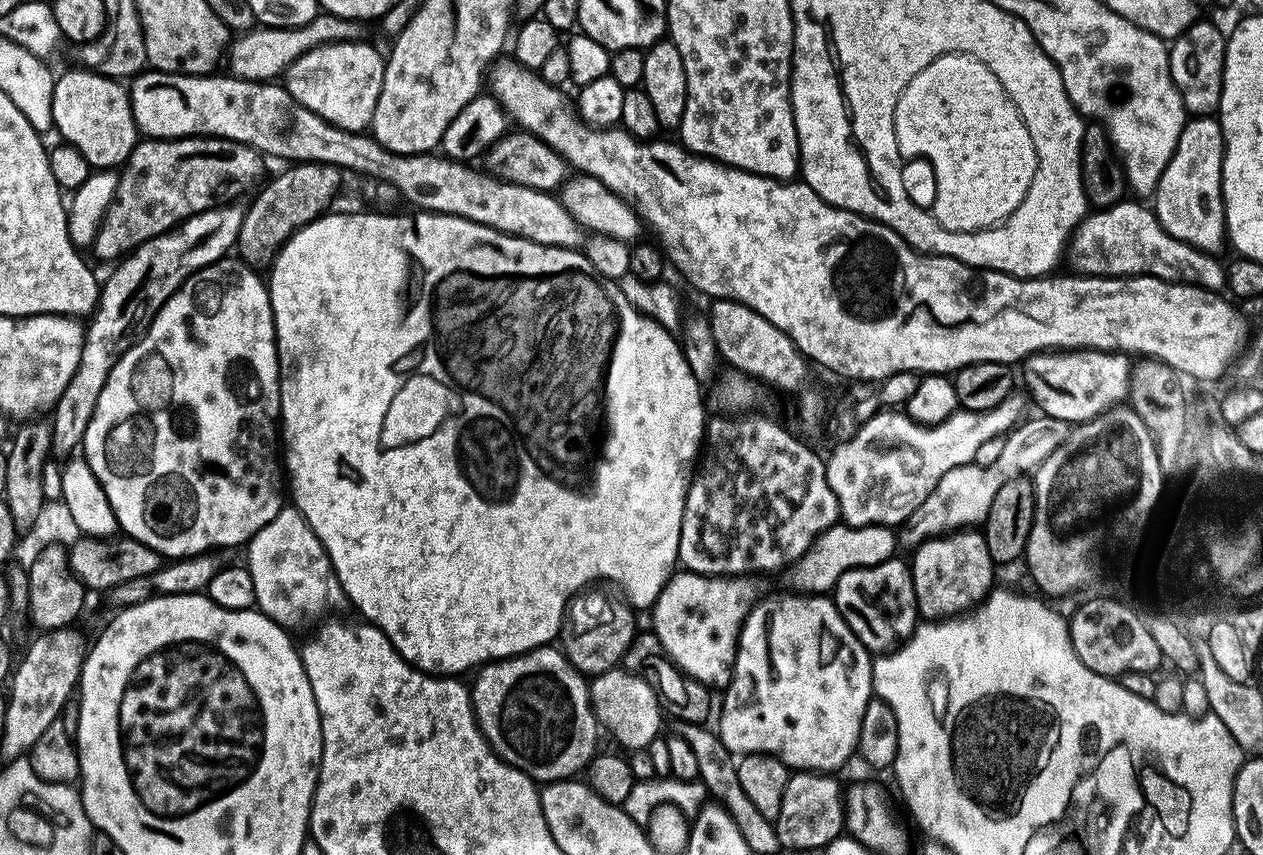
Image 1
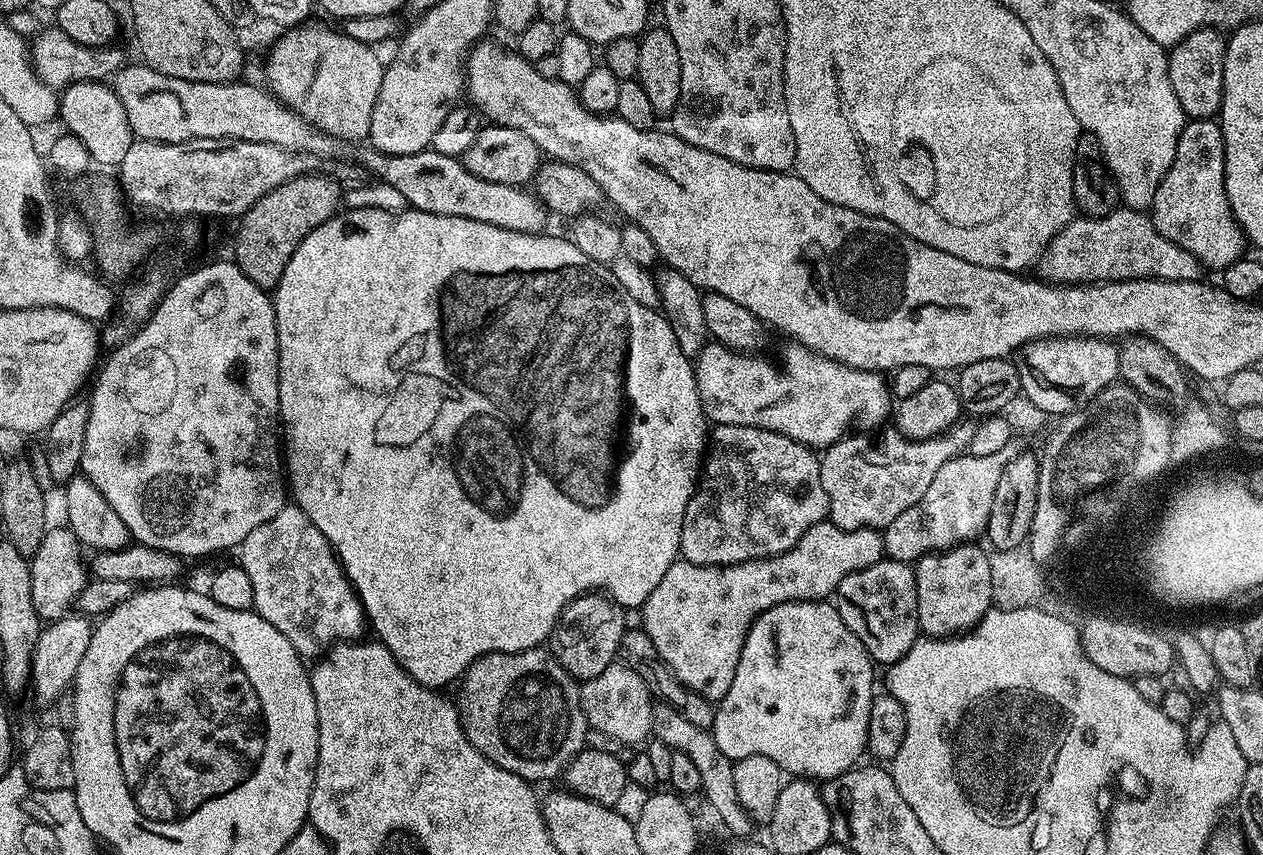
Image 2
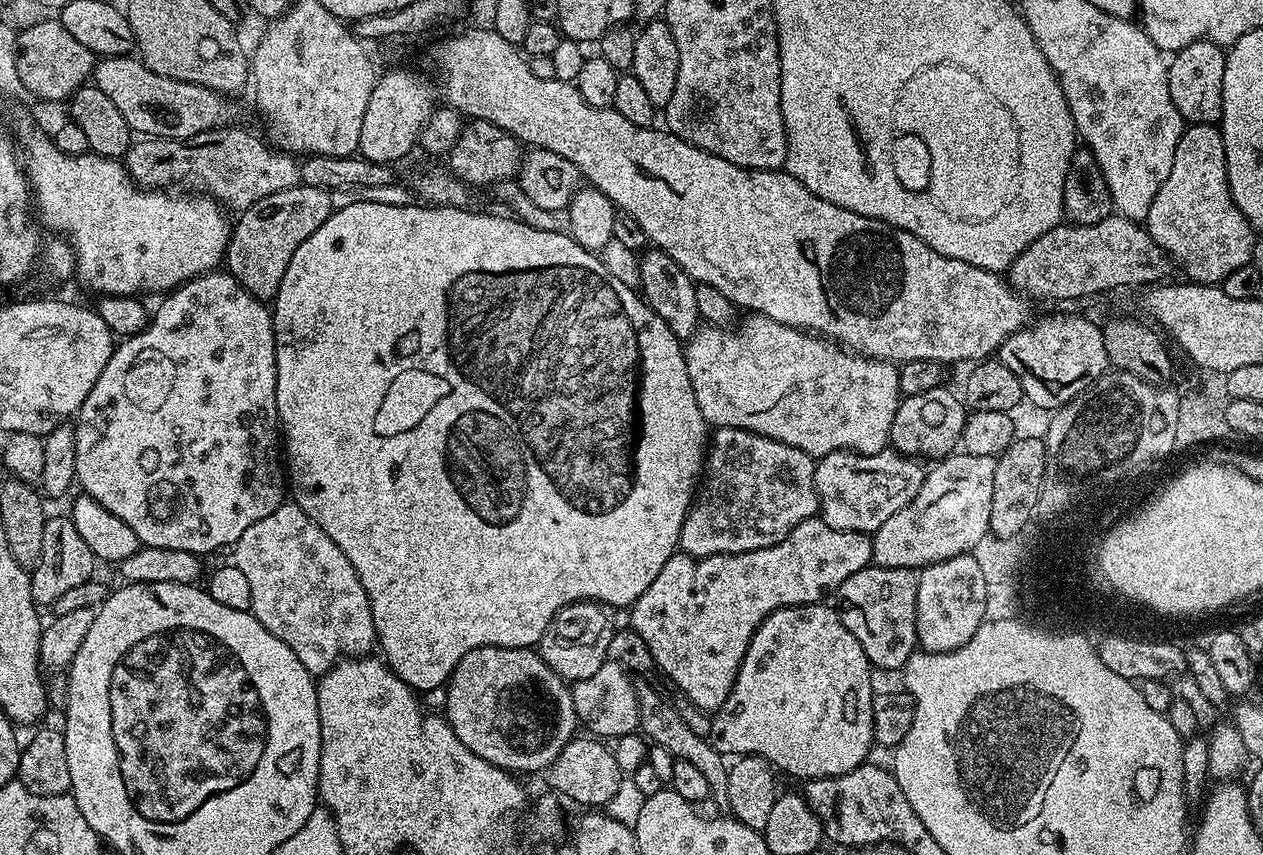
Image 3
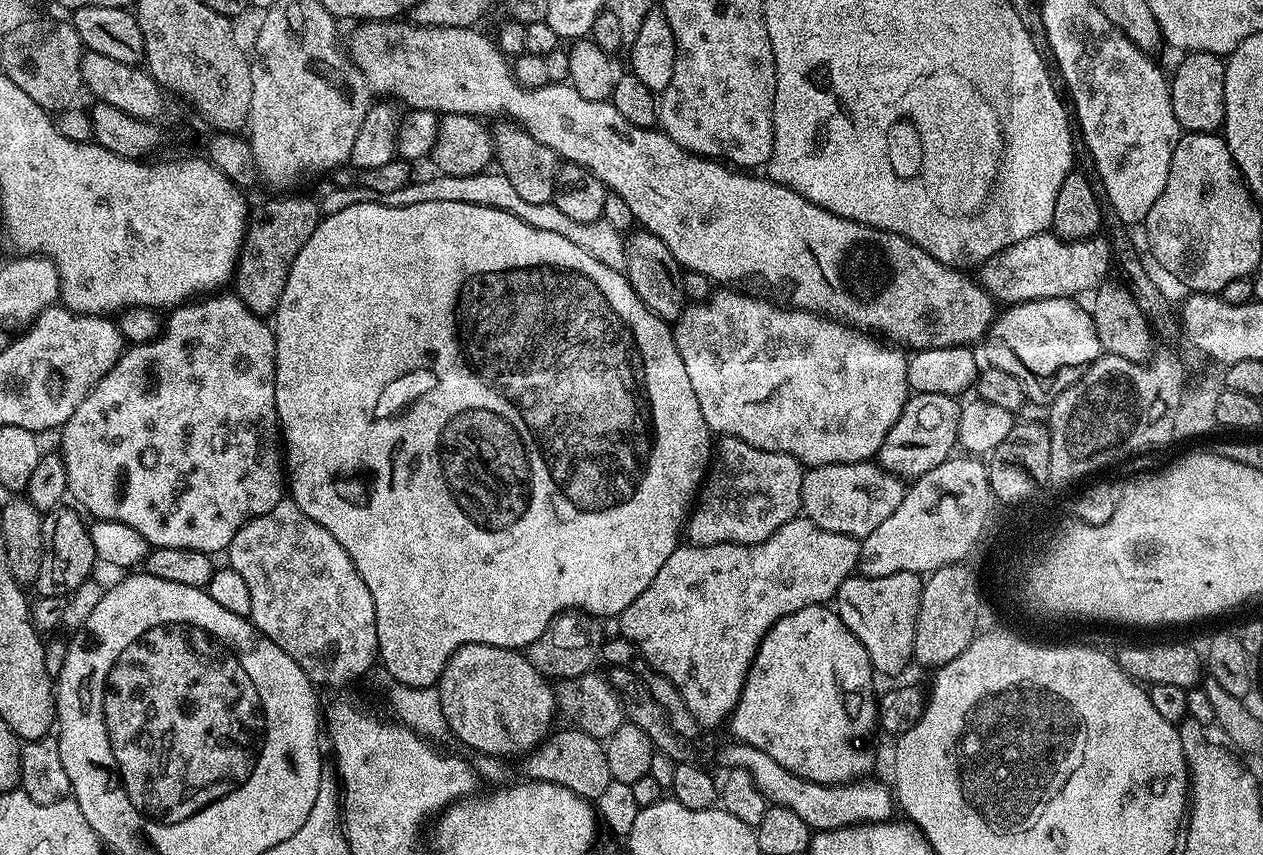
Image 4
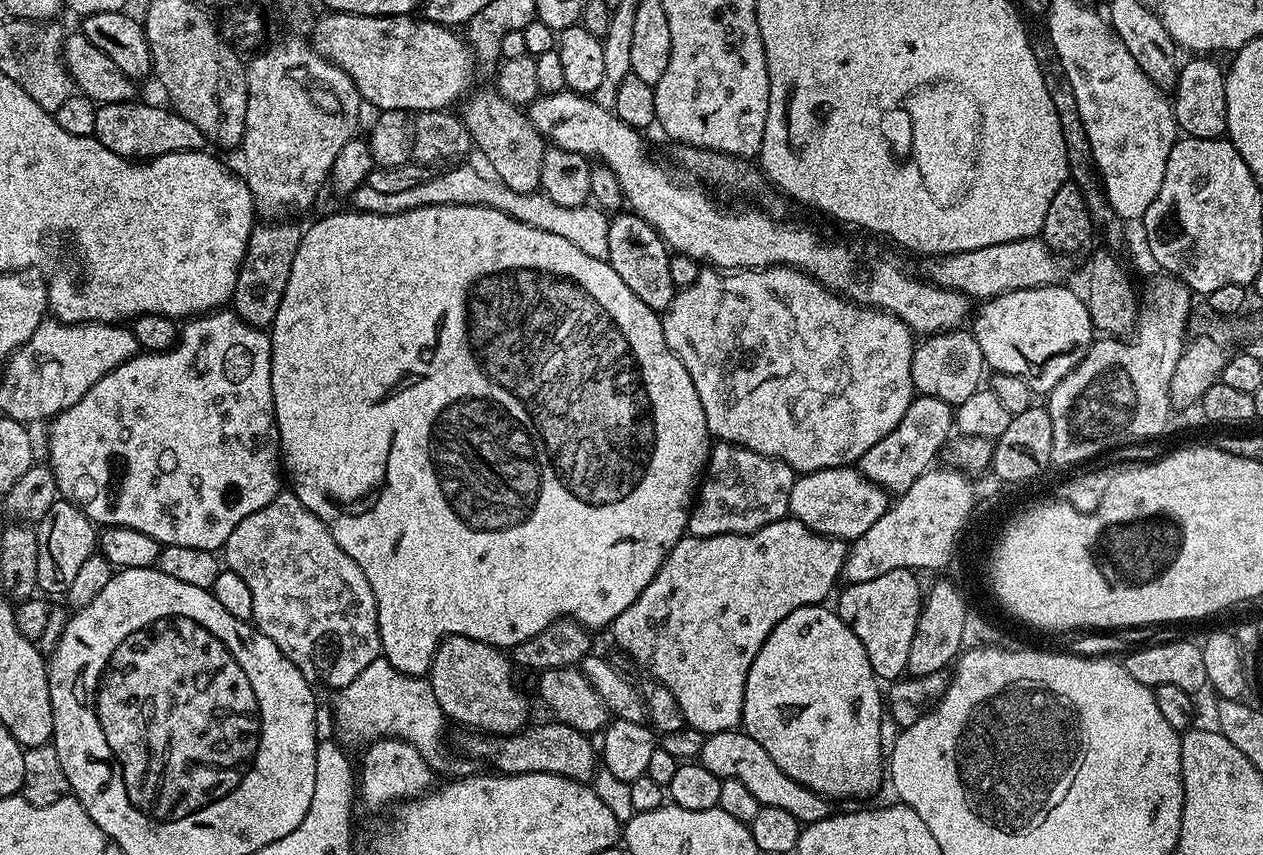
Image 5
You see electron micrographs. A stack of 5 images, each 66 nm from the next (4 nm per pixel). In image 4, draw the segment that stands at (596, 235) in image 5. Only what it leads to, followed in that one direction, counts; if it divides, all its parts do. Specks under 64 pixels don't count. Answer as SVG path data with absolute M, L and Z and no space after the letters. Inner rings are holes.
M485 170L469 176L442 176L433 175L433 180L420 180L409 182L403 188L394 190L390 194L374 194L374 190L366 190L362 186L332 186L332 189L322 199L322 208L325 213L337 212L351 204L359 204L365 200L371 204L385 204L386 206L402 206L403 204L417 204L418 202L470 202L474 206L490 206L494 210L506 210L514 214L522 222L534 226L538 230L550 230L550 234L562 234L562 238L570 238L574 246L582 246L590 258L598 258L602 266L610 266L610 270L623 272L626 254L624 253L624 241L622 233L614 230L610 222L603 218L583 224L574 222L574 218L566 218L562 210L554 202L539 204L538 202L525 202L514 194L514 186L510 186L510 178L506 178L499 170Z

